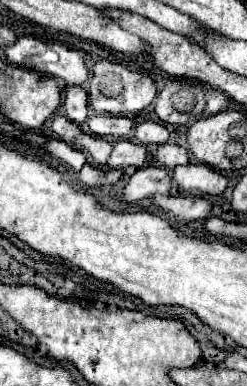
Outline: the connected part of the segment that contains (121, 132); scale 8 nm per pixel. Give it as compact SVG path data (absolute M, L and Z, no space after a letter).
M92 116L88 120L88 128L94 136L102 138L126 138L134 124L130 118L124 116Z

